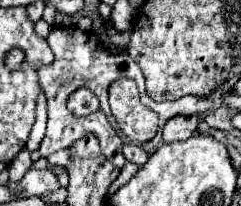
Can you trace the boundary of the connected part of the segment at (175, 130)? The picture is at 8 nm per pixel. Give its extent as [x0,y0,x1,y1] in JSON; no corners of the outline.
[163,115,199,143]

